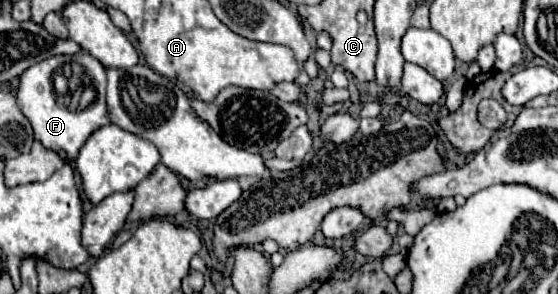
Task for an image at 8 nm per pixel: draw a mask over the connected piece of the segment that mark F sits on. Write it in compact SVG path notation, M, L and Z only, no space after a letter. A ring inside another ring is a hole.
M75 54L75 56L53 56L49 60L43 60L31 68L27 68L21 76L19 76L19 88L17 88L17 104L21 108L21 112L27 116L27 120L31 122L33 130L35 130L35 138L51 150L57 150L59 154L65 154L65 158L71 162L77 158L79 148L85 144L85 140L89 138L89 134L93 130L97 130L99 126L109 124L105 112L107 112L107 104L105 104L105 86L107 86L107 78L105 78L105 68L101 62L97 62L93 56L89 54ZM65 62L75 62L85 70L85 76L89 80L89 84L93 86L93 100L81 108L81 110L71 110L67 106L61 106L55 98L53 92L53 84L51 84L51 74L55 72L55 68L59 68Z

